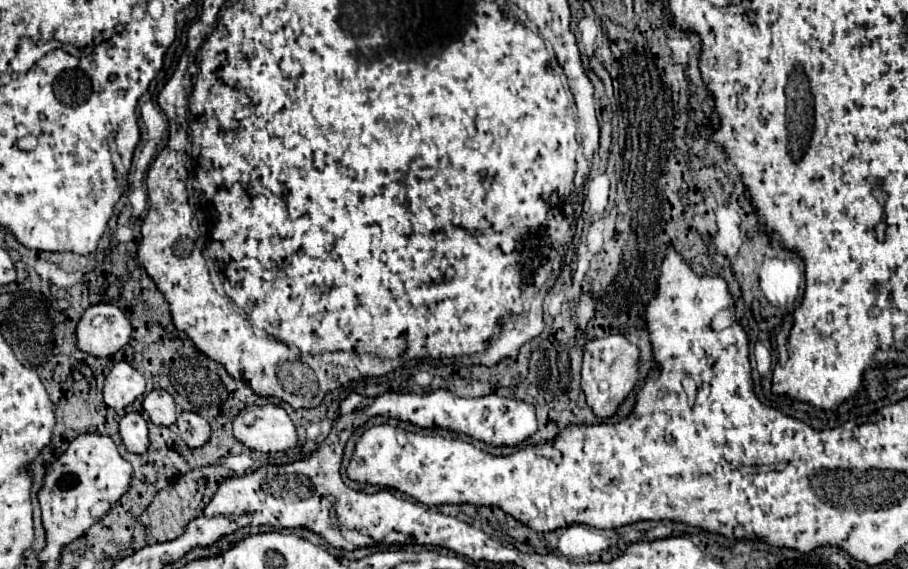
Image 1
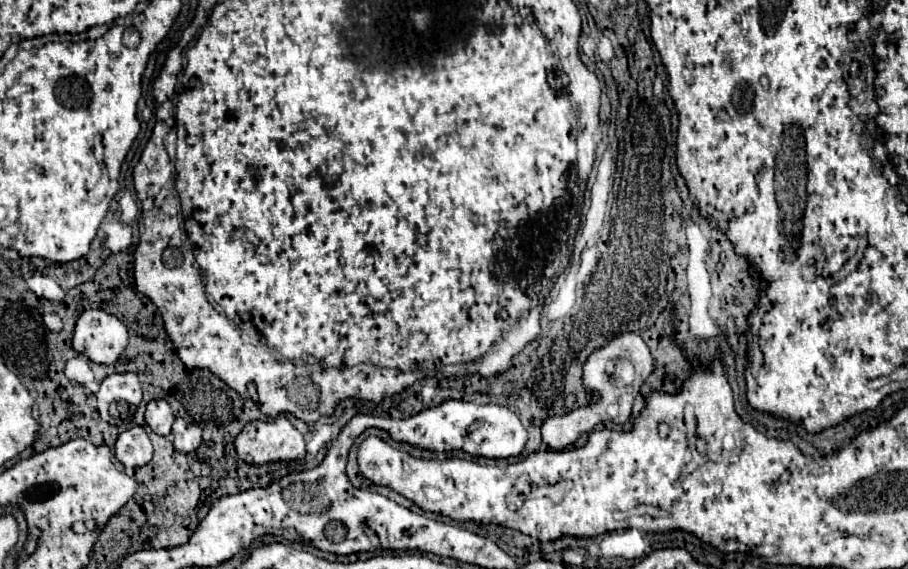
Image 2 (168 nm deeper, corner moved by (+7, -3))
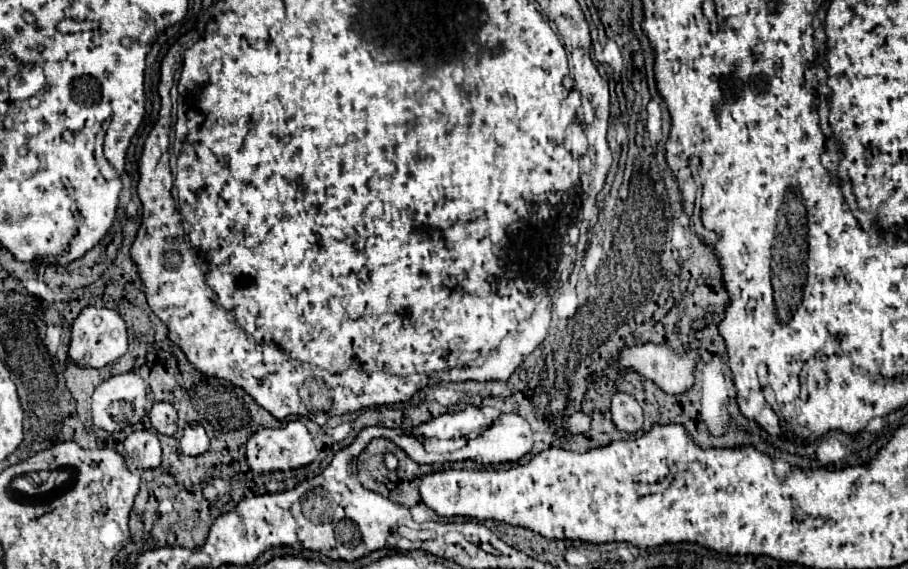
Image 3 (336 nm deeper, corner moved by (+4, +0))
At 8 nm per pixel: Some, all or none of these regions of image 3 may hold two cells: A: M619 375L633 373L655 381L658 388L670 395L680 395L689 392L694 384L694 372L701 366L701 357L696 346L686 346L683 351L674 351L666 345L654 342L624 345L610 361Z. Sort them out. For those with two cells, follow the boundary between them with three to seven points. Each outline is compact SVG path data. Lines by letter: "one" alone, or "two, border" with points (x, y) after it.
A: one

